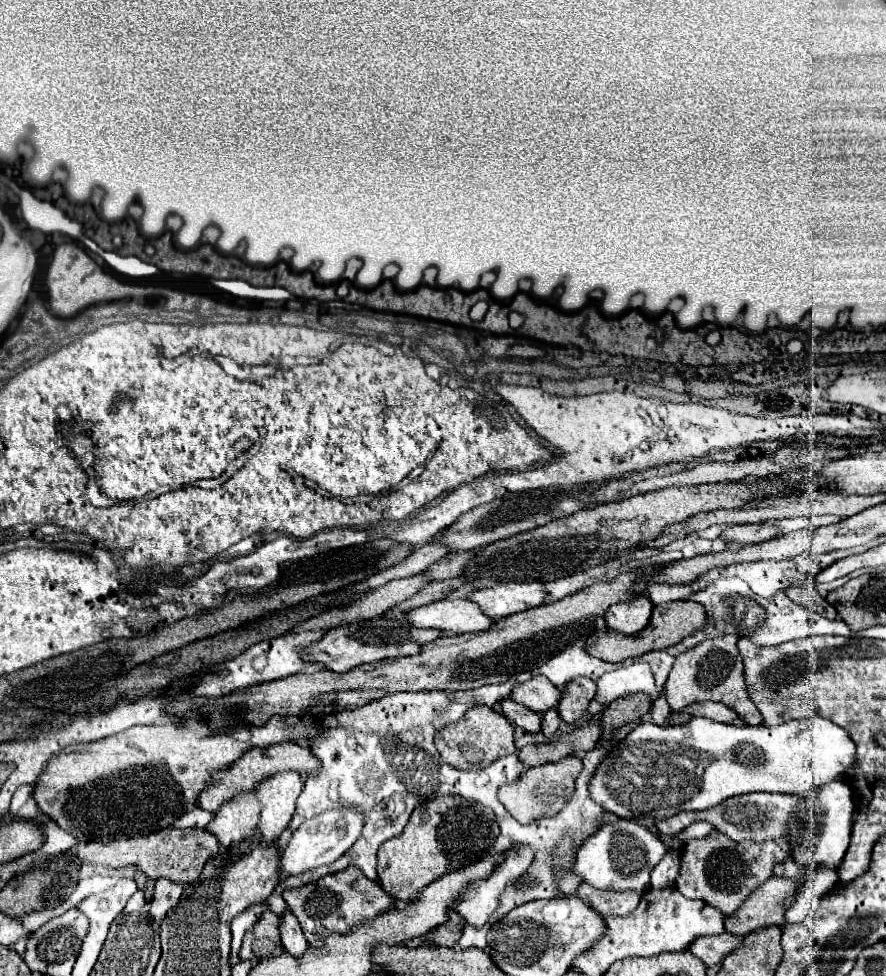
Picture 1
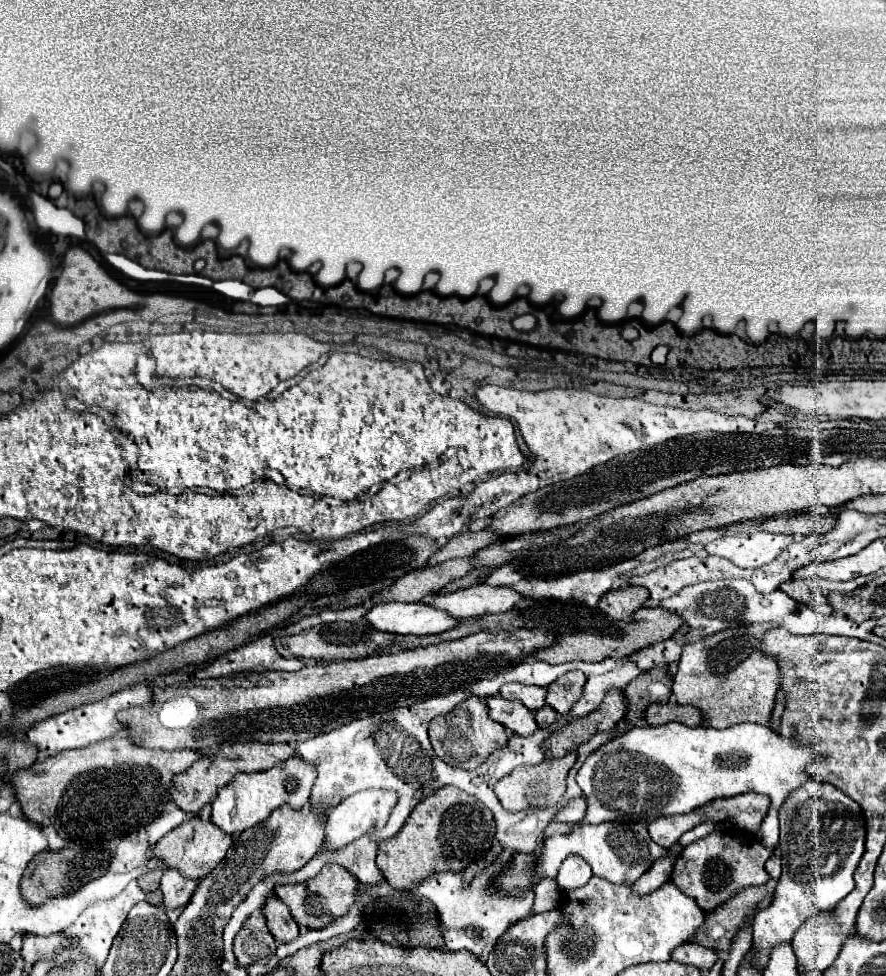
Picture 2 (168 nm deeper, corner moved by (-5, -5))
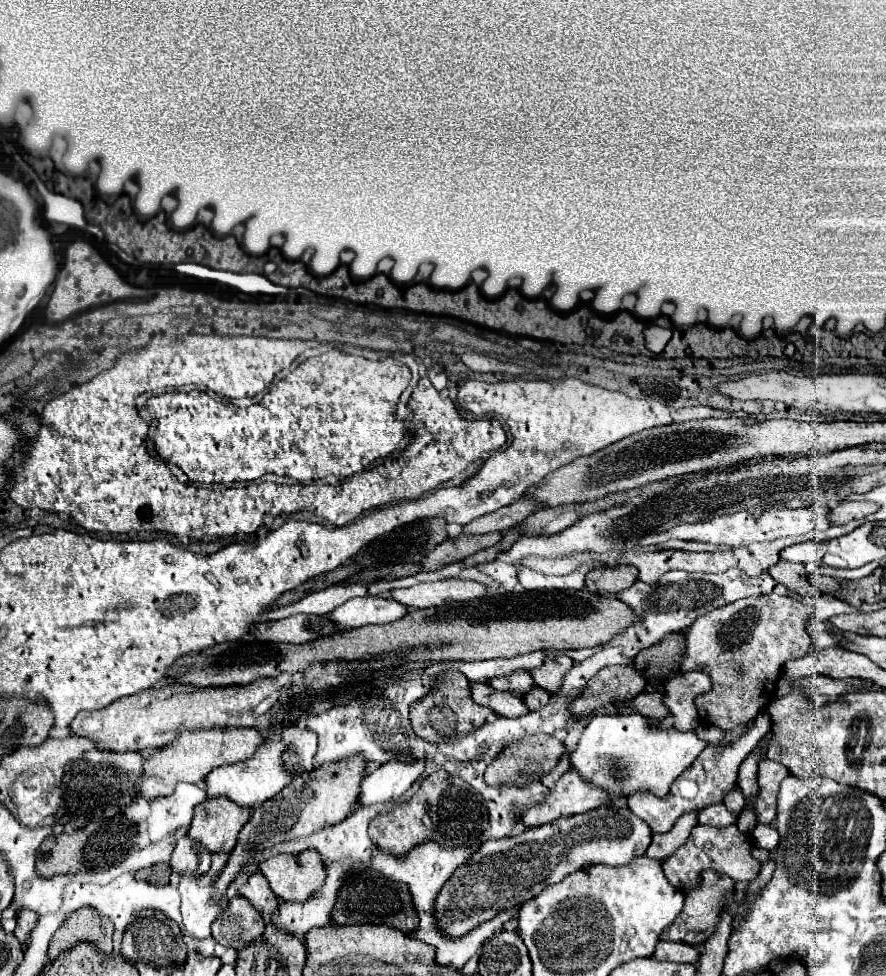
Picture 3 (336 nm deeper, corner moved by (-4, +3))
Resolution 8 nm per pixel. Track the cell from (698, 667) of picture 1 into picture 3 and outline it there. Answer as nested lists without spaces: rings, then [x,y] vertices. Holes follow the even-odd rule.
[[[770,594],[770,596],[744,598],[744,600],[716,608],[708,614],[696,618],[694,624],[686,632],[686,652],[680,662],[680,672],[700,670],[710,676],[712,690],[696,696],[696,700],[694,700],[700,718],[722,730],[728,730],[736,724],[744,724],[744,722],[756,718],[758,712],[762,712],[770,704],[777,689],[778,676],[782,672],[782,666],[788,660],[804,658],[808,654],[808,650],[810,650],[810,636],[806,632],[806,616],[808,614],[810,614],[810,608],[806,608],[802,602],[798,602],[790,596]]]

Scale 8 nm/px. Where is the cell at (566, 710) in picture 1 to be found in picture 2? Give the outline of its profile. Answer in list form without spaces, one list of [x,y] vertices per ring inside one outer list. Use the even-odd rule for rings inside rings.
[[[579,670],[567,672],[563,676],[559,676],[555,682],[551,682],[547,686],[547,698],[545,702],[555,708],[559,714],[567,714],[573,706],[573,702],[579,700],[581,692],[583,692],[583,684],[585,684],[585,674]]]

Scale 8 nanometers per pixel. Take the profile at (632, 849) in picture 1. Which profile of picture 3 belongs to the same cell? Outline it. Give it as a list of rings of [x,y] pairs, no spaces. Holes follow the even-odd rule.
[[[612,806],[596,808],[592,812],[584,812],[580,816],[564,816],[552,824],[544,824],[540,828],[530,828],[524,834],[518,836],[506,836],[500,840],[488,840],[480,846],[478,852],[472,854],[472,858],[458,868],[450,882],[442,888],[436,900],[436,918],[440,928],[448,936],[462,936],[474,926],[478,926],[484,920],[490,920],[504,908],[514,908],[524,904],[526,900],[540,894],[546,886],[560,882],[570,872],[580,870],[586,864],[608,864],[608,866],[624,866],[630,864],[636,856],[642,856],[652,840],[652,830],[644,820],[634,816],[632,812],[616,810]]]

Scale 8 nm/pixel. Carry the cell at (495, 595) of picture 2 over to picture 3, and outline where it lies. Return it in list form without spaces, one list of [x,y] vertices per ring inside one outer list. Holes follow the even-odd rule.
[[[448,578],[448,580],[424,582],[410,588],[394,590],[392,598],[410,608],[432,608],[440,604],[450,604],[450,602],[468,602],[484,596],[486,592],[488,592],[486,584],[480,584],[474,580]]]

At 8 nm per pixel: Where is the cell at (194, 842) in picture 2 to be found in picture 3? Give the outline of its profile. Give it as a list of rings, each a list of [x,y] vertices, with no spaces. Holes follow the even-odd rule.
[[[226,798],[208,800],[194,808],[188,836],[210,854],[230,852],[240,828],[248,822],[250,810],[240,808]]]

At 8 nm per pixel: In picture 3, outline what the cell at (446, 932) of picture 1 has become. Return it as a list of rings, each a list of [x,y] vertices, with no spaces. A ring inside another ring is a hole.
[[[354,872],[340,890],[338,902],[332,912],[336,924],[386,924],[398,928],[400,932],[412,936],[416,932],[418,916],[412,908],[412,896],[406,890],[406,884],[396,884],[378,872]]]

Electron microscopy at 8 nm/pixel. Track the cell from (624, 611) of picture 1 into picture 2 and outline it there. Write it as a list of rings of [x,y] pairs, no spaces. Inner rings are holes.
[[[625,586],[619,590],[605,592],[599,598],[599,610],[613,618],[629,620],[629,616],[635,612],[635,608],[641,608],[643,602],[649,598],[649,592],[643,586]]]

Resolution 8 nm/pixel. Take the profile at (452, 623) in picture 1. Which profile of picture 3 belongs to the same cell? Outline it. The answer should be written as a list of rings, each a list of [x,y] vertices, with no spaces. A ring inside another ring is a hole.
[[[364,596],[352,598],[332,612],[332,620],[342,628],[360,628],[368,624],[390,624],[408,614],[404,604],[396,604],[392,598]]]

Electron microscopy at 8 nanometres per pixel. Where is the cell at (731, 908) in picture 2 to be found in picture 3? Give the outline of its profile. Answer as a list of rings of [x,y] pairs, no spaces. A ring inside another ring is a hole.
[[[706,870],[702,874],[702,884],[686,894],[686,904],[680,912],[680,916],[676,916],[676,920],[662,932],[662,940],[674,940],[674,942],[686,942],[692,946],[704,944],[708,940],[708,936],[712,936],[714,926],[720,922],[720,914],[722,914],[722,902],[724,896],[736,890],[736,882],[728,876],[720,876],[714,870]]]

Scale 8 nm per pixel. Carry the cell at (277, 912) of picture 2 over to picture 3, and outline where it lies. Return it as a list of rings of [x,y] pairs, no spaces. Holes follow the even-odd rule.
[[[256,872],[242,888],[240,894],[250,900],[250,904],[260,912],[260,914],[276,914],[278,912],[278,896],[268,888],[268,880],[260,872]]]

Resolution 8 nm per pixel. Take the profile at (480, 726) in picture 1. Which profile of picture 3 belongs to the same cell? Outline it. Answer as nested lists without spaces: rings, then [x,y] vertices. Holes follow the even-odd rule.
[[[460,672],[440,674],[438,684],[432,688],[432,692],[426,698],[422,698],[420,702],[412,704],[412,708],[410,708],[410,720],[412,720],[414,732],[424,742],[430,742],[430,744],[444,744],[444,742],[462,740],[476,728],[480,728],[488,720],[490,714],[492,714],[490,708],[484,708],[472,700],[470,682]]]

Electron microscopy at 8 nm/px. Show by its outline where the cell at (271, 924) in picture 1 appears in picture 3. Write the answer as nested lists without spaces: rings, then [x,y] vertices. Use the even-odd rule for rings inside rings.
[[[236,896],[230,900],[230,908],[216,918],[212,924],[212,936],[226,948],[246,948],[264,934],[264,920],[256,908],[244,898]]]

